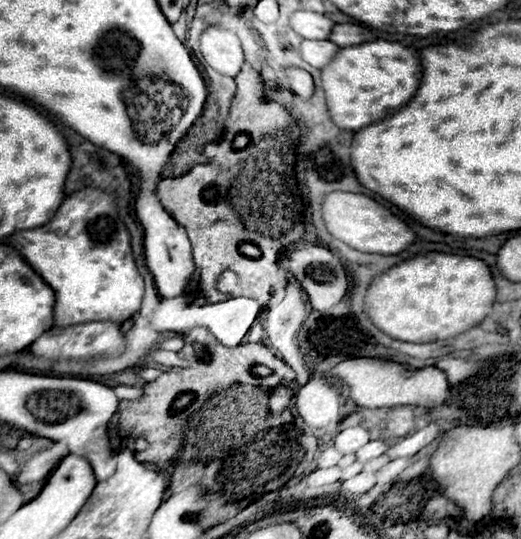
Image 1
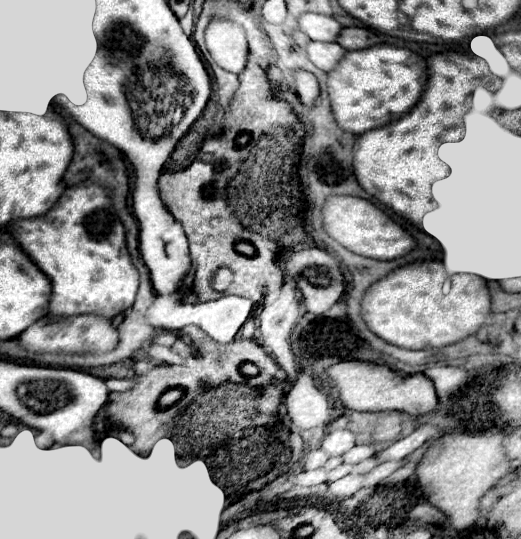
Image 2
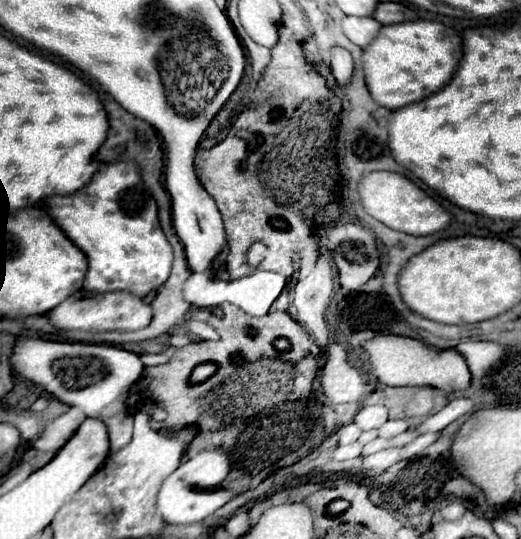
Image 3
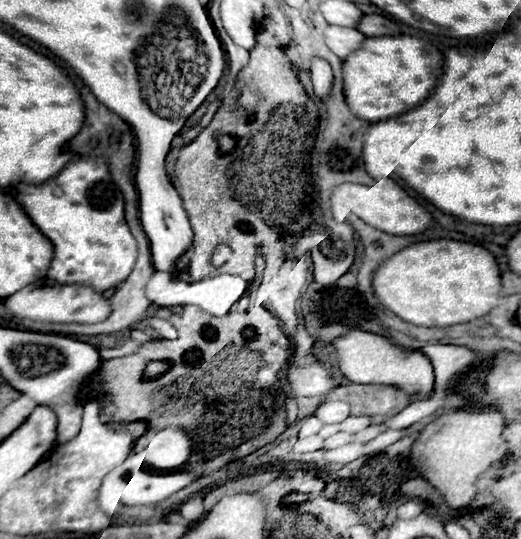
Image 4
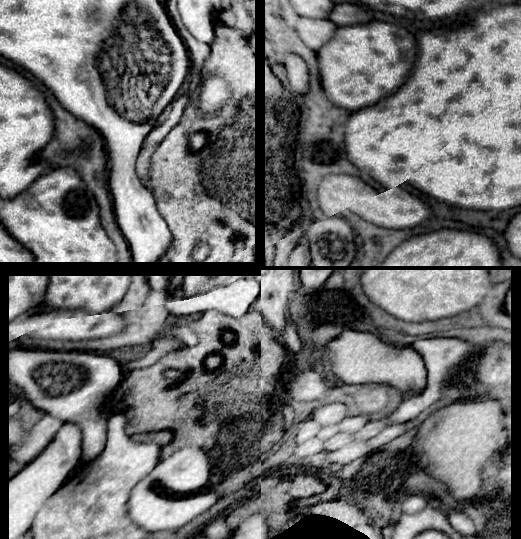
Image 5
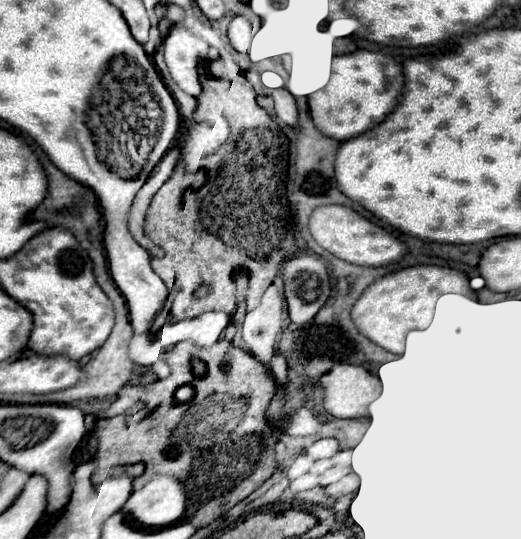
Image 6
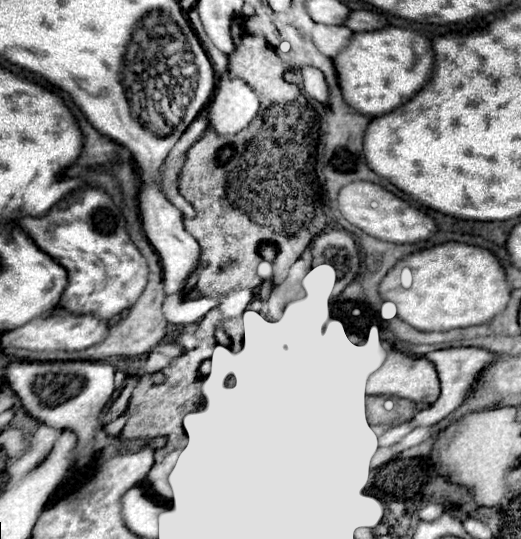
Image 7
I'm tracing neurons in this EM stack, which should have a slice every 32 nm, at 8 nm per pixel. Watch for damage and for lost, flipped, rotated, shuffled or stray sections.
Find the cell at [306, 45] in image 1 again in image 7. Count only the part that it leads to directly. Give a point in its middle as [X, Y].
[331, 41]

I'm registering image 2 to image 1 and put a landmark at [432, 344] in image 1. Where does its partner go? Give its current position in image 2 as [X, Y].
[423, 351]

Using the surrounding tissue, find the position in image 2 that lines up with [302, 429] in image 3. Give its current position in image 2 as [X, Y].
[269, 454]

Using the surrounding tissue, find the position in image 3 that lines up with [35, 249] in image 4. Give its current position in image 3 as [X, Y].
[71, 261]

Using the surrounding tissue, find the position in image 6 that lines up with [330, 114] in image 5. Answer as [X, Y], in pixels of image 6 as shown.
[318, 145]

